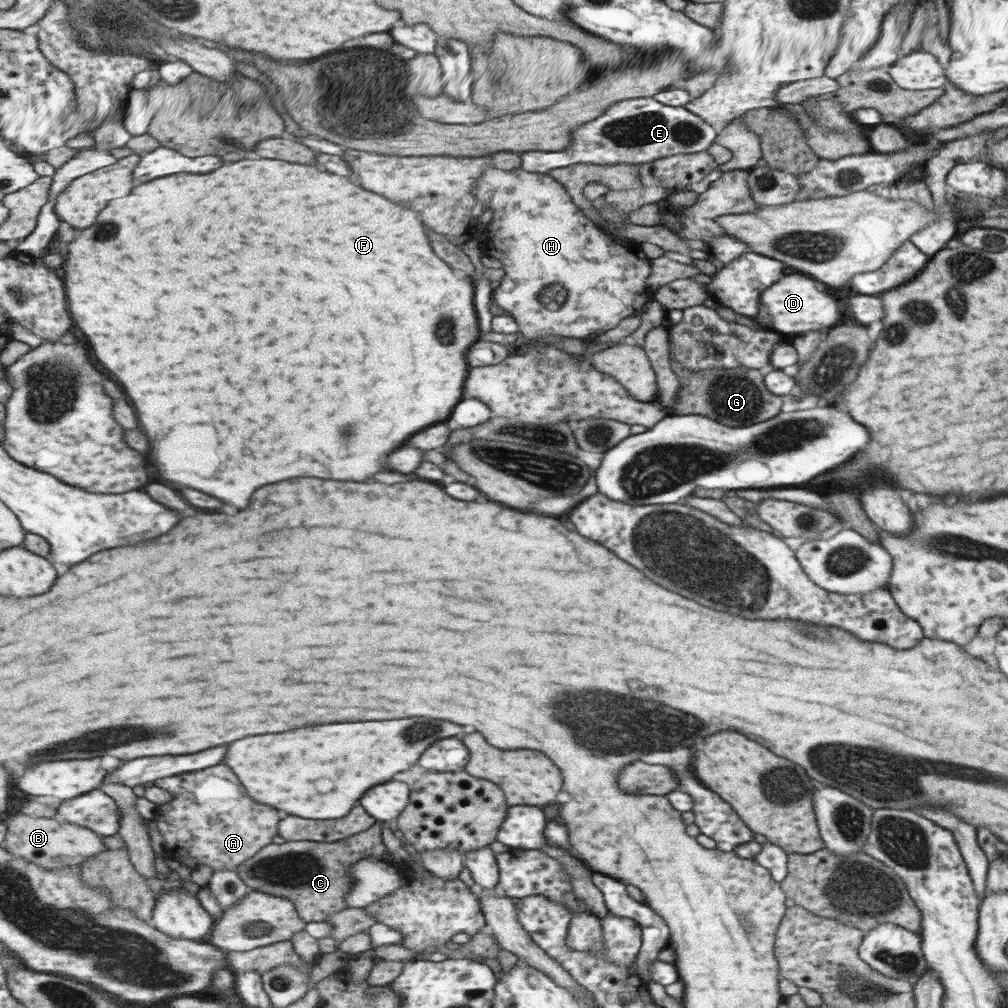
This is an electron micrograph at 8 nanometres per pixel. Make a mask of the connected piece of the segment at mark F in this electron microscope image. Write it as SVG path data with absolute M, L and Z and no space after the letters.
M260 158L260 160L242 160L242 162L234 162L230 166L224 166L212 174L174 174L174 176L166 176L162 180L154 180L148 184L142 184L134 189L130 196L125 196L113 200L102 212L102 216L98 218L98 224L94 224L92 228L78 232L75 239L66 246L68 248L68 262L65 264L66 271L66 289L70 294L70 310L74 312L74 320L78 322L78 326L90 336L92 348L96 352L96 356L100 358L100 362L112 370L120 382L126 386L128 396L132 398L134 406L138 408L140 414L140 422L142 428L148 432L148 436L152 438L152 460L158 464L158 470L164 472L166 480L172 482L180 482L186 484L190 488L198 488L202 492L206 492L206 486L210 484L212 492L224 492L228 490L228 494L218 494L222 496L220 500L228 502L228 504L236 504L240 508L248 508L254 492L258 492L262 486L268 484L276 484L276 482L284 482L290 478L300 478L300 476L314 476L314 478L328 478L328 480L352 480L352 482L360 482L366 480L370 474L382 472L386 468L386 456L400 448L404 444L404 440L408 440L414 432L432 426L436 422L442 422L450 416L452 408L458 404L458 400L462 398L462 388L465 388L464 380L468 372L468 364L466 364L466 350L470 348L476 340L478 340L478 318L474 310L476 298L474 295L474 286L466 280L460 280L454 276L452 268L440 260L428 240L428 230L430 226L424 224L424 215L421 212L408 210L404 206L398 206L390 200L386 200L384 196L378 196L374 192L368 192L356 184L350 182L348 176L338 176L332 172L322 172L318 166L310 166L310 164L292 164L292 162L284 162L284 160L270 160L270 158Z

